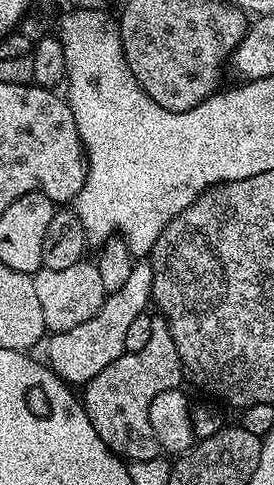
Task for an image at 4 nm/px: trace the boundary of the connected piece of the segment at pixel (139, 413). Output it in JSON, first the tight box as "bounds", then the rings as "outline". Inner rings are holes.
{"bounds":[83,316,182,460],"outline":[[[157,316],[152,323],[151,340],[142,351],[124,353],[119,360],[107,364],[99,376],[84,383],[83,405],[95,432],[110,450],[122,460],[151,460],[162,453],[159,440],[151,428],[151,404],[161,392],[182,385],[181,357],[165,319]]]}

